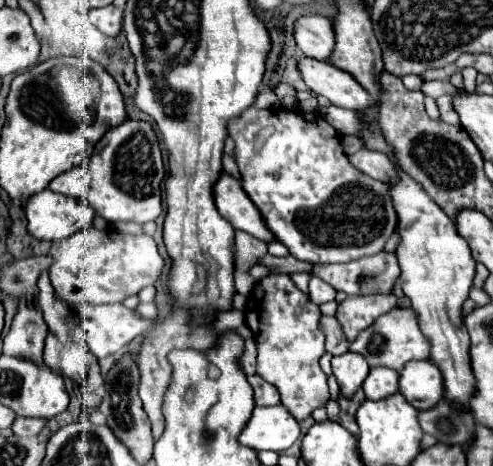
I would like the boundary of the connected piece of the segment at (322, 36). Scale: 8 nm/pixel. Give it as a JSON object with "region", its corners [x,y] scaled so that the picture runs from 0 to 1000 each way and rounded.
{"region":[[[611,34],[594,60],[602,103],[639,129],[667,129],[680,99],[675,77],[675,52],[659,34]]]}

